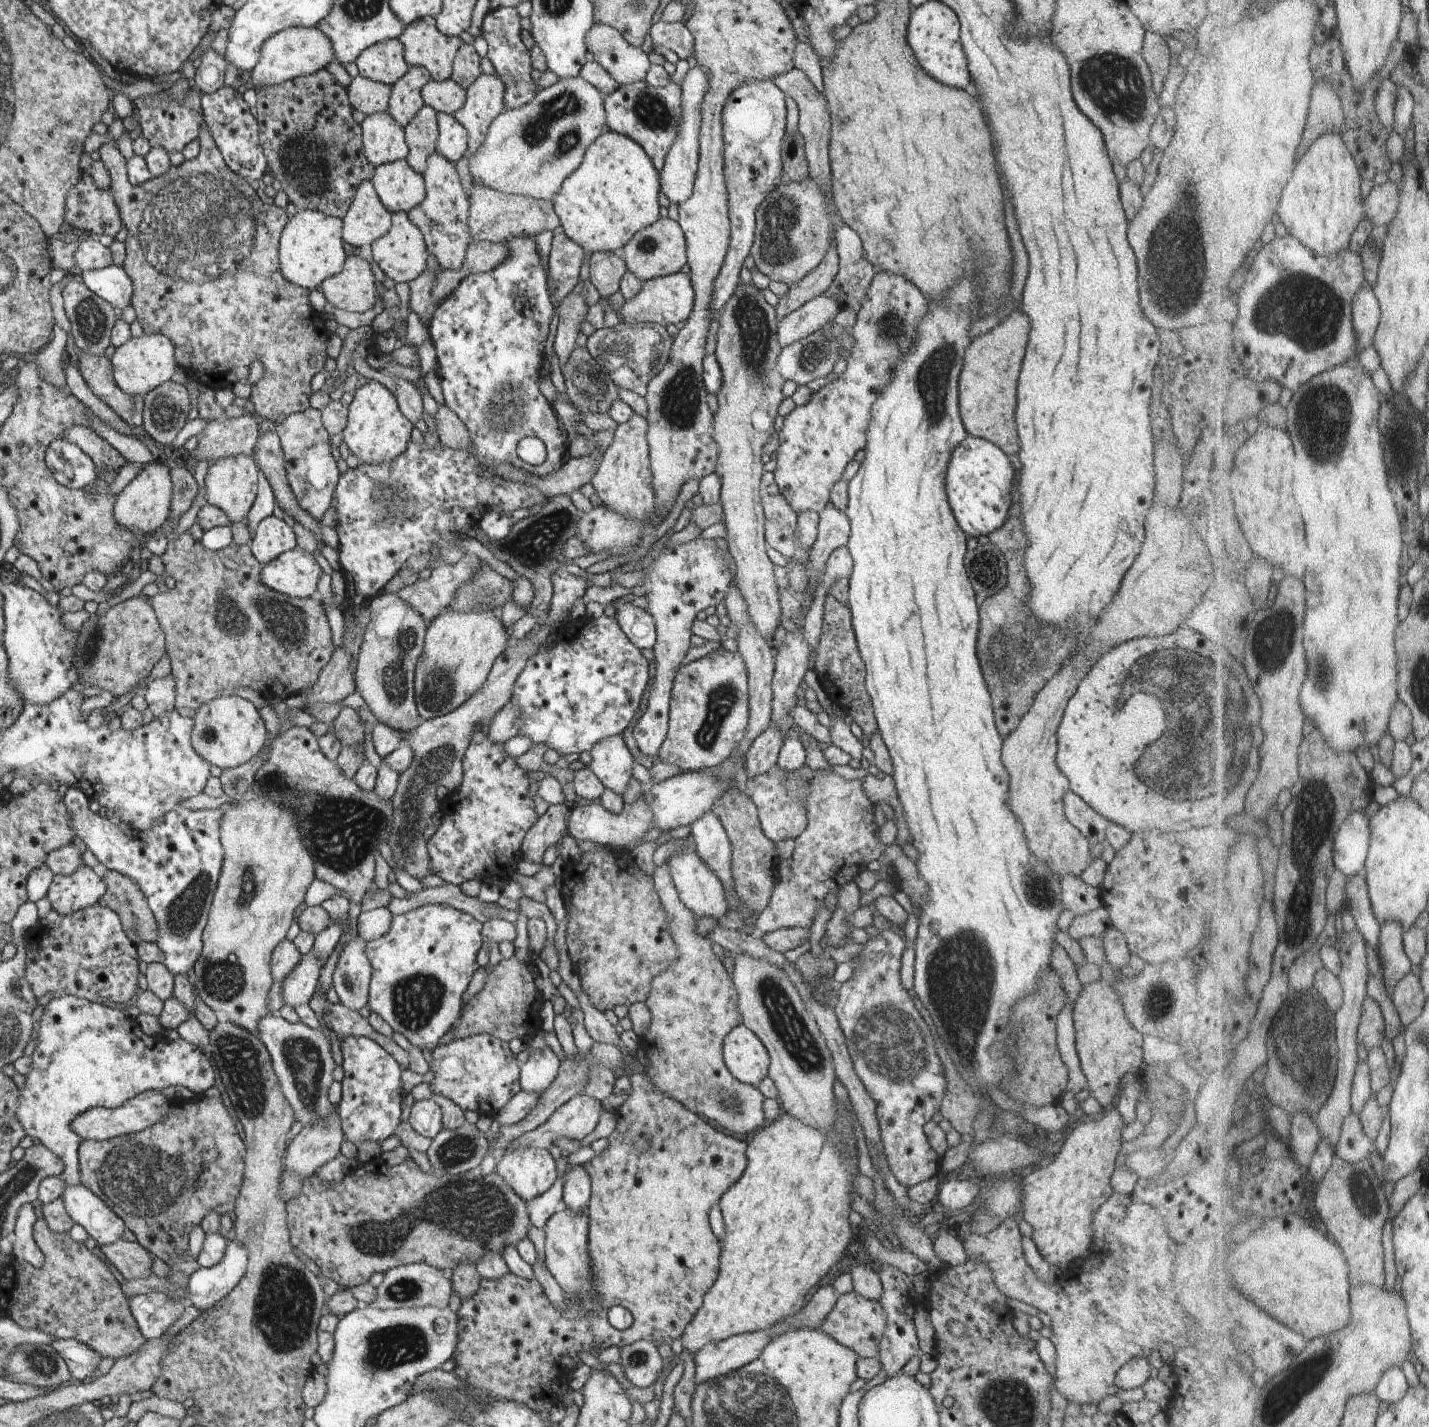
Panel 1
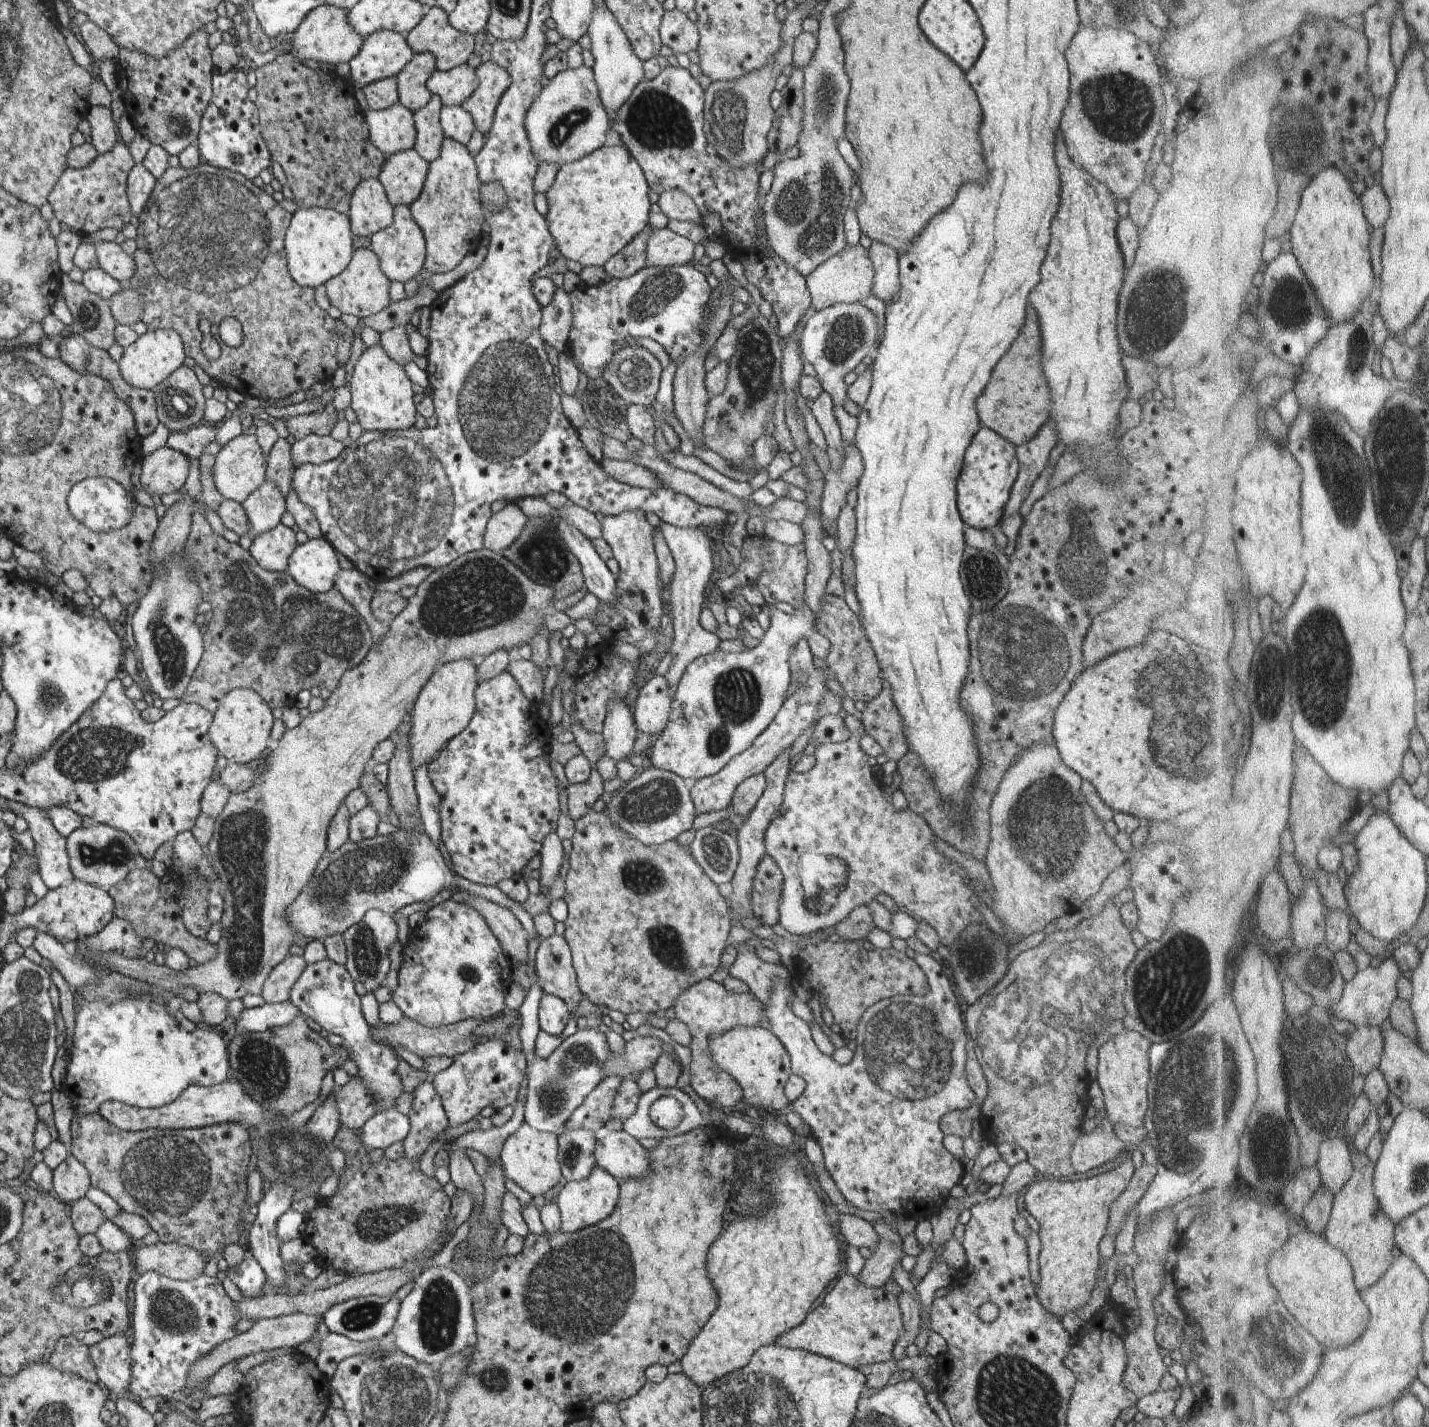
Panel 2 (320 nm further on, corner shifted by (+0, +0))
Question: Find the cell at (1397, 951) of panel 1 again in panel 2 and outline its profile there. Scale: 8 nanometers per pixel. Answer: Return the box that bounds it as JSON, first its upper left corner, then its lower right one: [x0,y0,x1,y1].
[1333,957,1403,1028]

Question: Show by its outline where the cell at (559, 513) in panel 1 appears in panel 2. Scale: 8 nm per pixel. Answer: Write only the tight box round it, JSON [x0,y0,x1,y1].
[501,516,583,602]

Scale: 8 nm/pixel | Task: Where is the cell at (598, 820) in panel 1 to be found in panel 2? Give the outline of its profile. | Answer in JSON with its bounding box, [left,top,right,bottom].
[605,765,696,846]

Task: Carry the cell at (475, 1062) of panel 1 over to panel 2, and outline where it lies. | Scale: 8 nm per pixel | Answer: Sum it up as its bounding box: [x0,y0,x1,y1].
[430,1039,526,1127]

